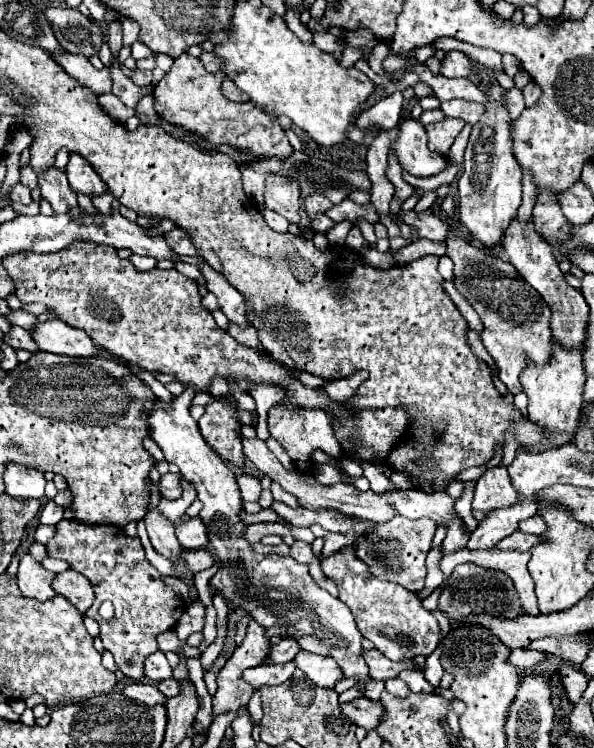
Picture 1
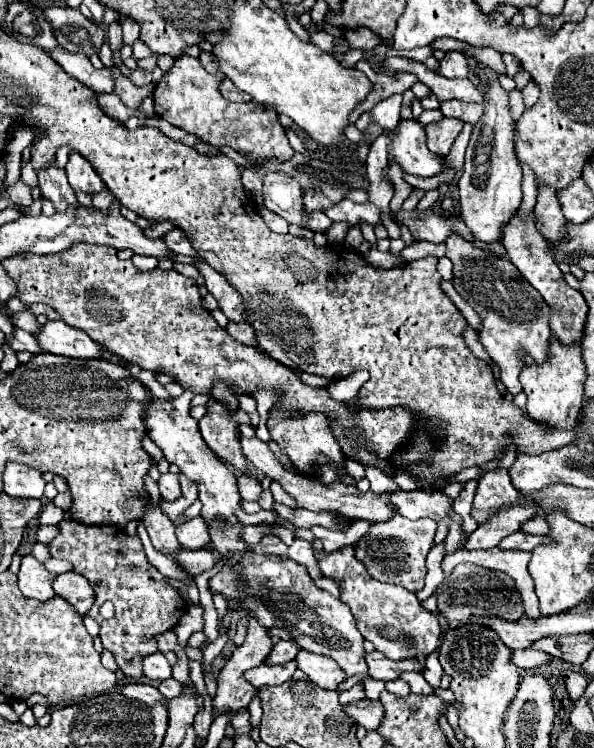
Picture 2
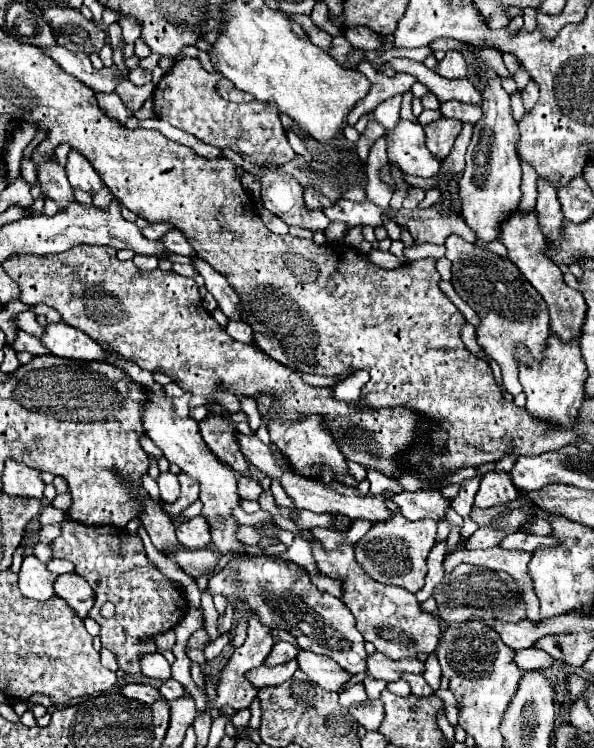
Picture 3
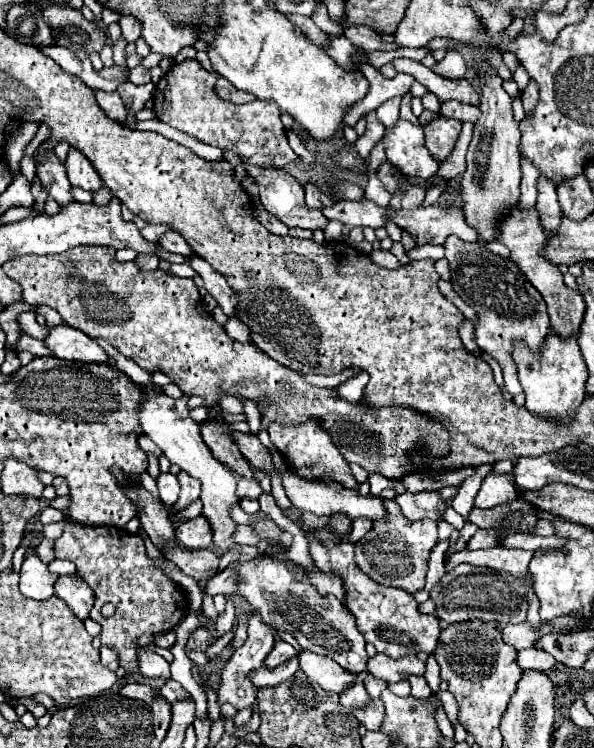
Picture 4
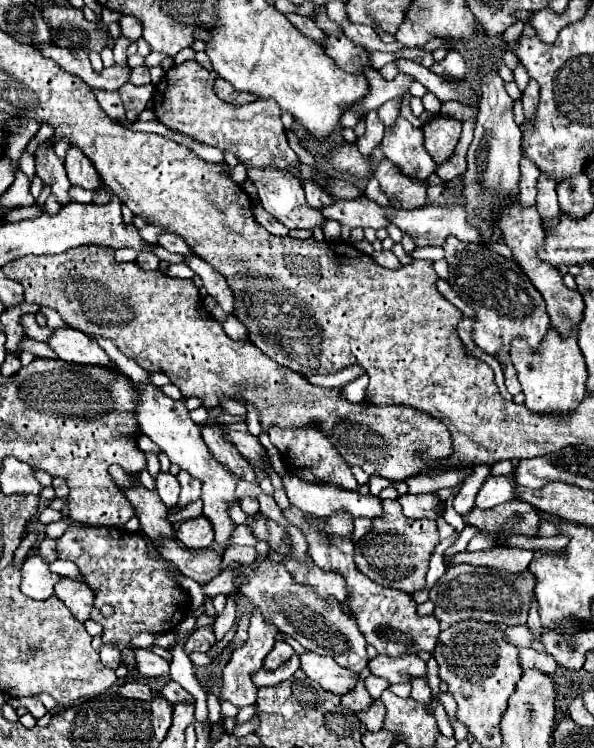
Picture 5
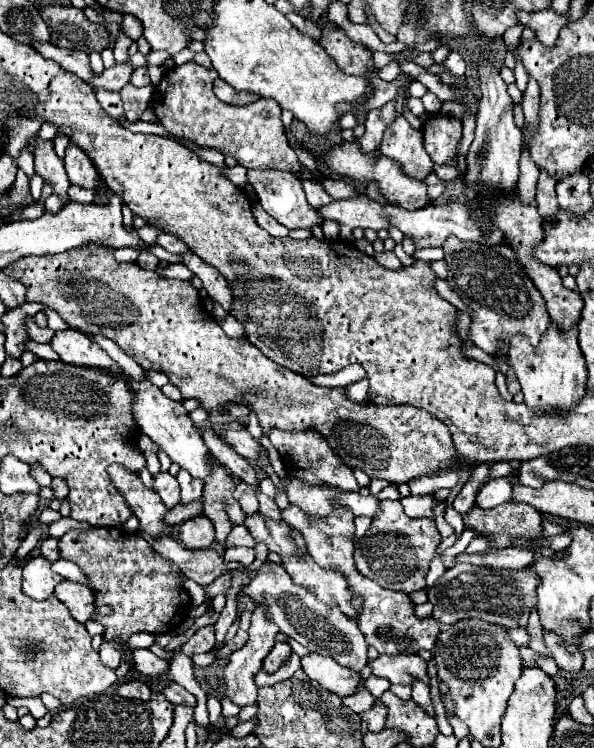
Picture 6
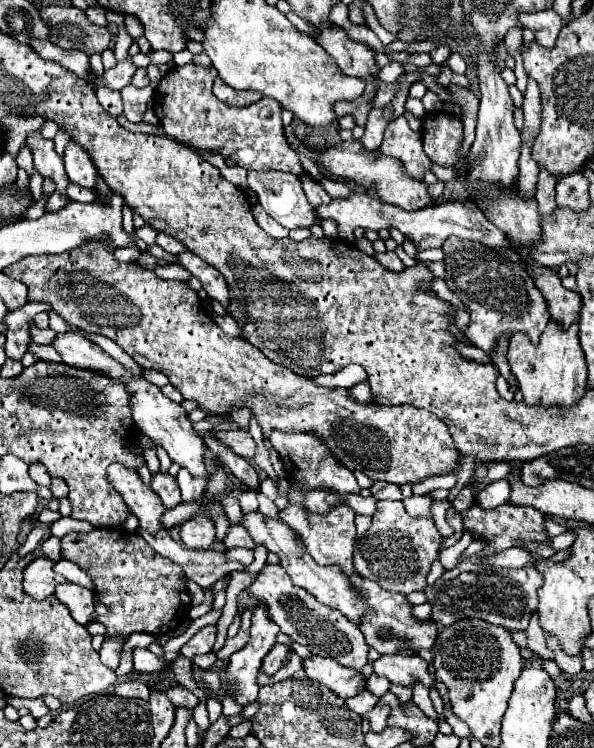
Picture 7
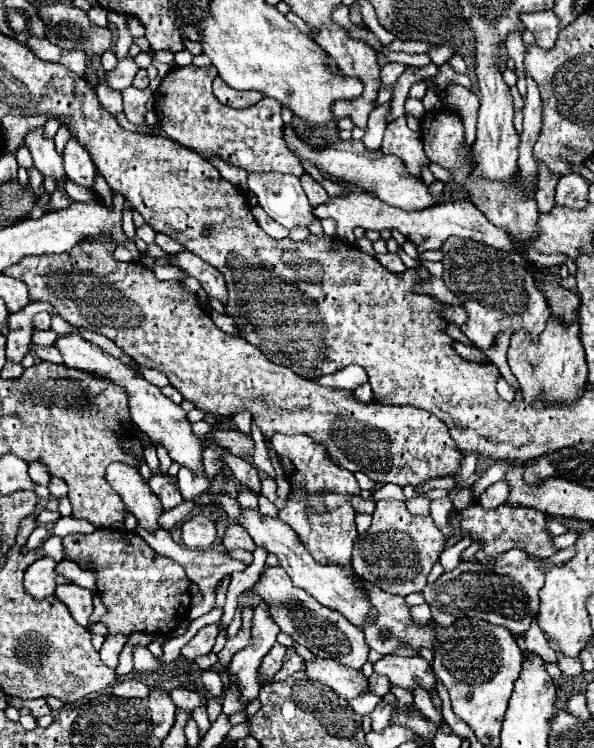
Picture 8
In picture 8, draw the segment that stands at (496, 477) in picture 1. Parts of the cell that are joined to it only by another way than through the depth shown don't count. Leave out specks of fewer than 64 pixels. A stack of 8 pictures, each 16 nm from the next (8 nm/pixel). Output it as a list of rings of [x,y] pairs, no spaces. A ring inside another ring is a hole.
[[[500,480],[492,486],[488,486],[480,496],[478,496],[478,504],[482,504],[484,508],[494,508],[494,506],[500,506],[508,500],[510,496],[510,488],[508,488],[508,482],[506,480]]]

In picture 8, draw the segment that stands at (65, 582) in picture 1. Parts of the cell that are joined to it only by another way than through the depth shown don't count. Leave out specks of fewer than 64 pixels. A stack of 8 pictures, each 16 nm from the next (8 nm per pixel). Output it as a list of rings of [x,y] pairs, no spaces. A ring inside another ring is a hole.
[[[60,584],[56,586],[56,596],[60,602],[64,602],[72,614],[72,618],[86,626],[88,624],[88,618],[94,610],[92,606],[92,592],[88,588],[82,588],[78,584]]]

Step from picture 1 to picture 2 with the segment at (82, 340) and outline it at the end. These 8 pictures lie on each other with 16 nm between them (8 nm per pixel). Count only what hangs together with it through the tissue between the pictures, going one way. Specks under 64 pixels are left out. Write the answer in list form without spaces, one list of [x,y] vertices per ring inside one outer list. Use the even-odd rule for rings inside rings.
[[[48,320],[34,334],[42,350],[70,358],[102,358],[102,348],[92,342],[86,332],[68,326],[62,320]]]

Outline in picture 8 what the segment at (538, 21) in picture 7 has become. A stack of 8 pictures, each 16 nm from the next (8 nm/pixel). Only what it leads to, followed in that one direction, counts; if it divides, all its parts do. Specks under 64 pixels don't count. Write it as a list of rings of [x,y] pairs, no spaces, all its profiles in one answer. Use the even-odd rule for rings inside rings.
[[[542,10],[542,12],[532,12],[532,14],[520,14],[520,20],[524,28],[528,28],[536,42],[542,44],[542,48],[552,48],[552,30],[560,30],[560,18],[552,14],[552,10]]]

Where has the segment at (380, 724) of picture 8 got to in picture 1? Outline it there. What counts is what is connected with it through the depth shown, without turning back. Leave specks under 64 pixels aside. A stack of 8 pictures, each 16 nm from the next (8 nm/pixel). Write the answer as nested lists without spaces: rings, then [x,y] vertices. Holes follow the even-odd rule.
[[[356,698],[352,702],[344,702],[340,704],[340,710],[356,724],[362,726],[364,730],[372,730],[378,726],[380,722],[380,714],[382,714],[382,704],[380,702],[372,702],[368,698]]]

